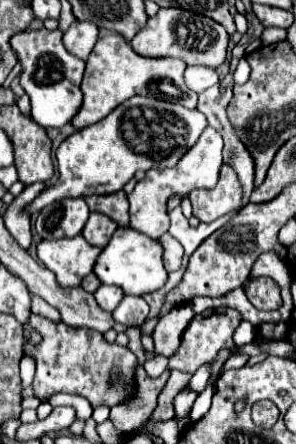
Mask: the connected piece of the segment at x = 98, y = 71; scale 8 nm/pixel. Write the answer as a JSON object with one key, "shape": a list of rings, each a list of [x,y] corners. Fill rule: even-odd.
{"shape":[[[108,34],[96,42],[90,58],[86,60],[86,72],[84,72],[84,80],[82,80],[84,102],[82,102],[82,108],[78,110],[78,114],[74,116],[72,126],[76,130],[80,130],[80,128],[86,128],[86,126],[100,122],[102,118],[106,118],[108,112],[112,112],[116,106],[120,106],[124,100],[132,98],[134,94],[156,96],[160,100],[182,104],[184,108],[196,108],[198,94],[192,92],[184,84],[184,80],[182,80],[184,70],[186,70],[186,64],[176,60],[176,58],[140,56],[130,48],[130,44],[124,38],[120,38],[120,34]],[[166,80],[174,86],[174,92],[162,90]]]}

